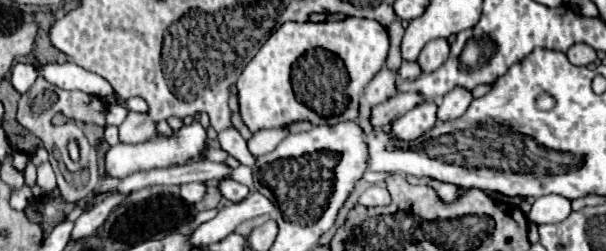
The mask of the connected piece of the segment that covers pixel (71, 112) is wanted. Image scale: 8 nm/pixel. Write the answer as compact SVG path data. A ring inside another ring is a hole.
M38 78L34 82L34 86L22 94L20 102L18 102L18 112L16 112L16 120L18 124L22 124L30 134L38 136L42 140L42 144L46 144L48 140L48 128L50 128L50 120L56 112L62 112L64 116L68 118L74 118L74 120L82 120L82 122L94 122L98 126L106 126L106 120L104 120L104 104L98 96L90 96L90 94L84 94L84 92L70 92L70 90L62 90L54 84L50 84L48 80L44 78Z

